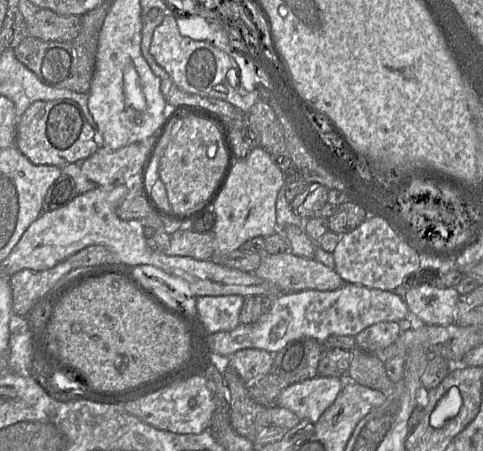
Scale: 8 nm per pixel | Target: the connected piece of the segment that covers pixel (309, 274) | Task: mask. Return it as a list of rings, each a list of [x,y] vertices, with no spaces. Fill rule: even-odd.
[[[291,252],[262,256],[256,276],[271,282],[281,293],[301,290],[334,290],[345,284],[335,271],[317,261]]]

